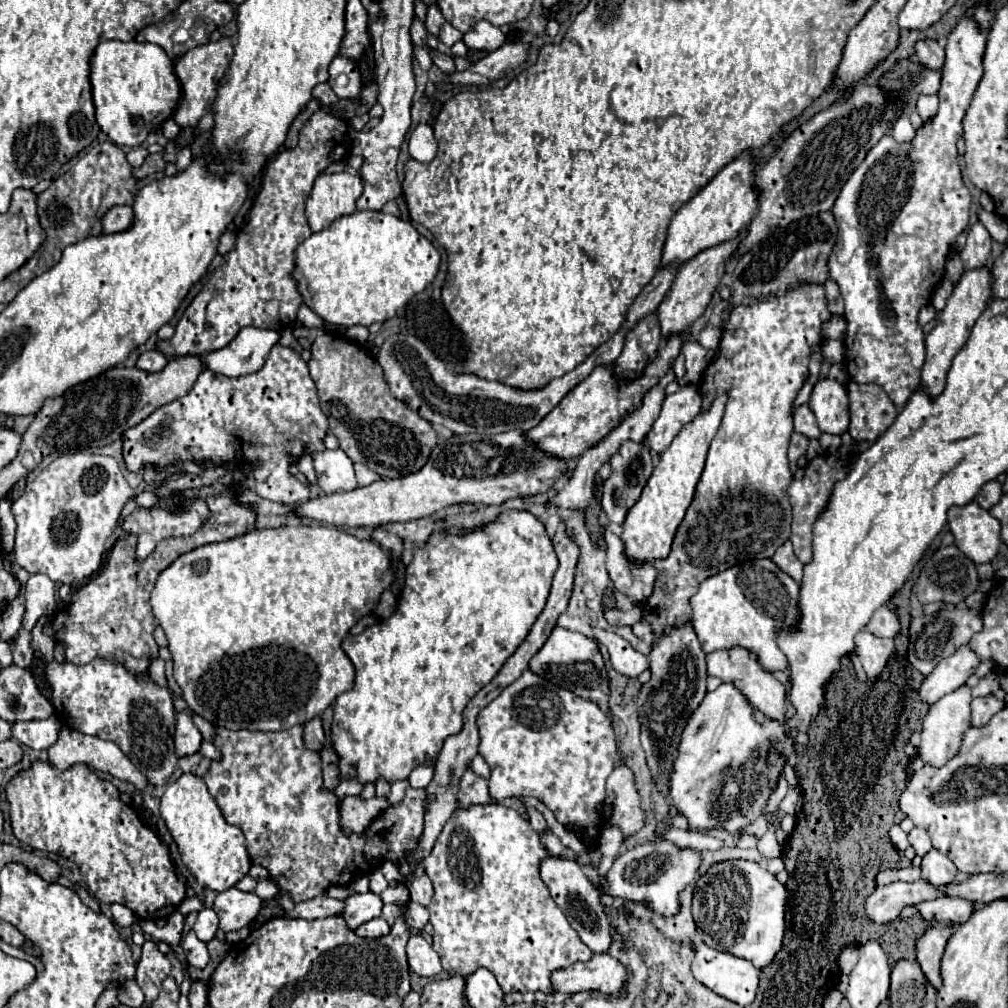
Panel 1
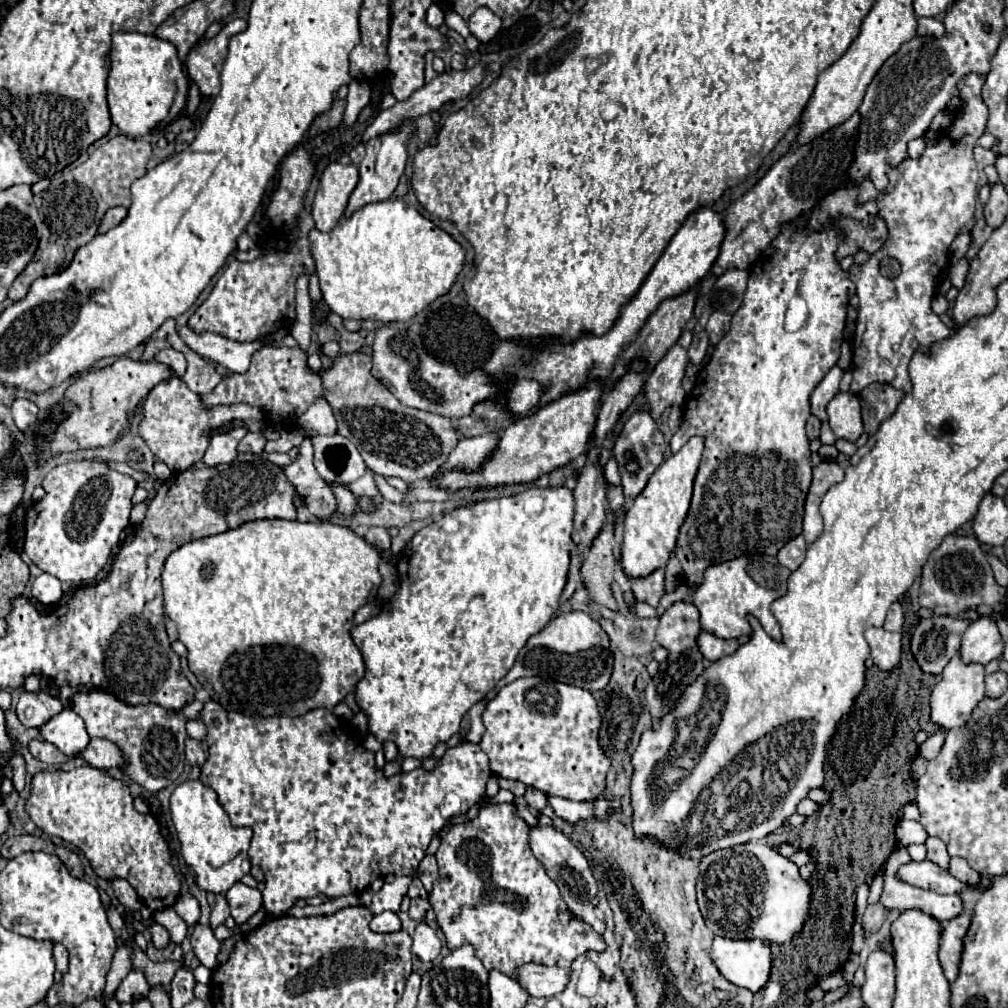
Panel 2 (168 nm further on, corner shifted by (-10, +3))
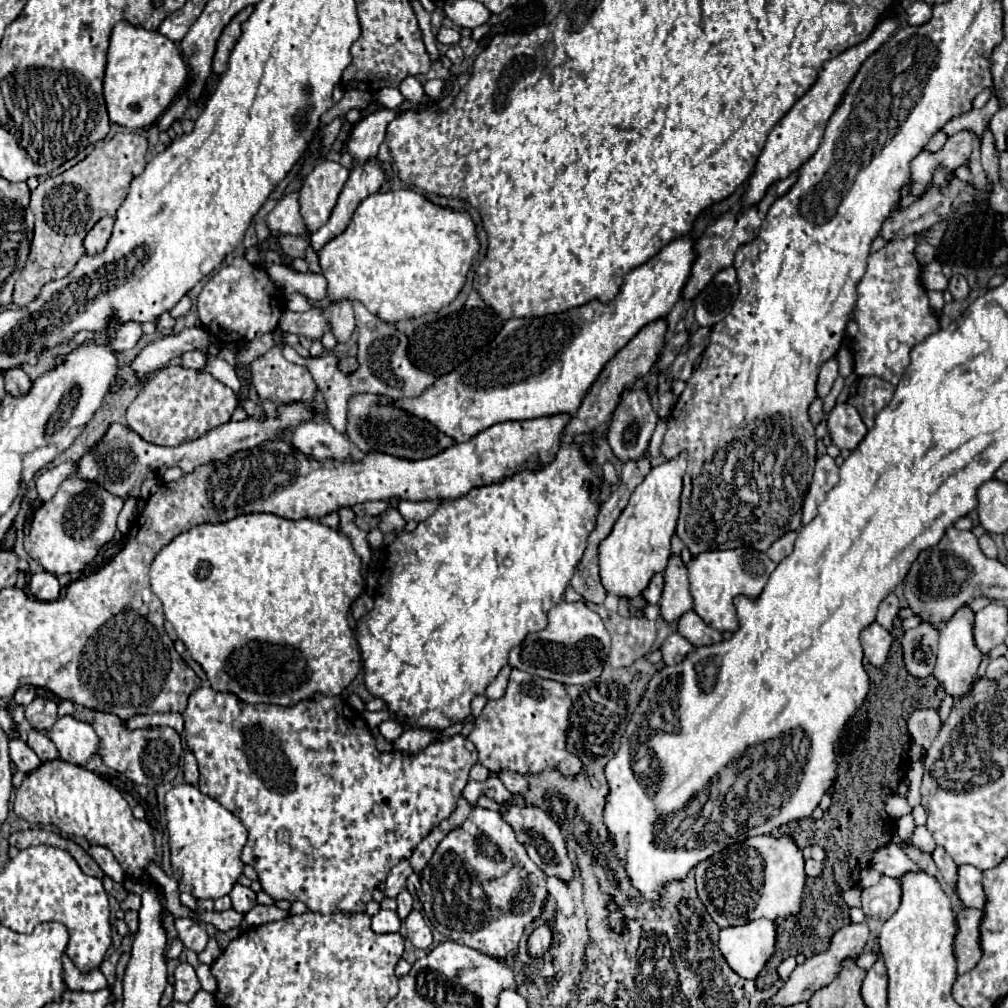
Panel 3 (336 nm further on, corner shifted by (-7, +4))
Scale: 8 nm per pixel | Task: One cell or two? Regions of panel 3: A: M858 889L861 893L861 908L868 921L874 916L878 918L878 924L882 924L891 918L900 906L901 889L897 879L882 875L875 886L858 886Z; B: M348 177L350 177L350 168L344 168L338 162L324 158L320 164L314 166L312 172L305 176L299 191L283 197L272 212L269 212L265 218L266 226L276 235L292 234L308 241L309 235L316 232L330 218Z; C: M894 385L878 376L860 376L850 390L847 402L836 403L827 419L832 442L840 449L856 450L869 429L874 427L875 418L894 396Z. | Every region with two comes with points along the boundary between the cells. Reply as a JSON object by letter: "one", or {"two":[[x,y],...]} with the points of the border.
{"A":"one","B":{"two":[[299,191],[297,198],[298,211],[304,226],[311,232]]},"C":{"two":[[848,400],[857,410],[868,429]]}}

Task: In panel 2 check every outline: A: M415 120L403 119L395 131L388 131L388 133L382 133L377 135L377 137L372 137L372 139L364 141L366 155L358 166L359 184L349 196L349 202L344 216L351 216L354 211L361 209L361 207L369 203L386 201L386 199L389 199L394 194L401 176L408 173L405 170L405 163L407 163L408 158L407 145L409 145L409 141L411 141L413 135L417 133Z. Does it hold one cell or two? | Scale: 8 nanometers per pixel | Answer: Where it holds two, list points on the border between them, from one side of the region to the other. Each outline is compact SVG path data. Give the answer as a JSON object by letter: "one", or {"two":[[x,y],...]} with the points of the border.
{"A":"one"}

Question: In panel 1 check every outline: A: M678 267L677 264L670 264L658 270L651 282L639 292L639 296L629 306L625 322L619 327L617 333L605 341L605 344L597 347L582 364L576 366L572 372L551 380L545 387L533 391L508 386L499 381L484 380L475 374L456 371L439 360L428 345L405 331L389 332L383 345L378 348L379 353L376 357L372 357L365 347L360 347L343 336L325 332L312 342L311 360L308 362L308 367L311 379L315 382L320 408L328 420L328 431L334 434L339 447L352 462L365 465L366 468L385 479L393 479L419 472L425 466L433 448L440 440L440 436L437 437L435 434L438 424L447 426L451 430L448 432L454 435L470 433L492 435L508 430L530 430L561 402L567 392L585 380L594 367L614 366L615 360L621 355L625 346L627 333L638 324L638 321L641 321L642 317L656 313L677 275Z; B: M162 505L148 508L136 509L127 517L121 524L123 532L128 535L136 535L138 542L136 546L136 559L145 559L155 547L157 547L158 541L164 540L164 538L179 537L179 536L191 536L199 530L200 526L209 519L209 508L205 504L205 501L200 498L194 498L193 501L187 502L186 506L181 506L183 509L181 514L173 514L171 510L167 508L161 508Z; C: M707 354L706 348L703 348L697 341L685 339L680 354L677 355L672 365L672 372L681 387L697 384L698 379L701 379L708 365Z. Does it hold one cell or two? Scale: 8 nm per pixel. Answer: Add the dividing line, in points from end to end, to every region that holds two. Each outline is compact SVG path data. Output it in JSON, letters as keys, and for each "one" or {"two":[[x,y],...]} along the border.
{"A":{"two":[[376,357],[390,393],[420,417],[436,426]]},"B":"one","C":{"two":[[680,353],[683,354],[684,358],[684,384]]}}

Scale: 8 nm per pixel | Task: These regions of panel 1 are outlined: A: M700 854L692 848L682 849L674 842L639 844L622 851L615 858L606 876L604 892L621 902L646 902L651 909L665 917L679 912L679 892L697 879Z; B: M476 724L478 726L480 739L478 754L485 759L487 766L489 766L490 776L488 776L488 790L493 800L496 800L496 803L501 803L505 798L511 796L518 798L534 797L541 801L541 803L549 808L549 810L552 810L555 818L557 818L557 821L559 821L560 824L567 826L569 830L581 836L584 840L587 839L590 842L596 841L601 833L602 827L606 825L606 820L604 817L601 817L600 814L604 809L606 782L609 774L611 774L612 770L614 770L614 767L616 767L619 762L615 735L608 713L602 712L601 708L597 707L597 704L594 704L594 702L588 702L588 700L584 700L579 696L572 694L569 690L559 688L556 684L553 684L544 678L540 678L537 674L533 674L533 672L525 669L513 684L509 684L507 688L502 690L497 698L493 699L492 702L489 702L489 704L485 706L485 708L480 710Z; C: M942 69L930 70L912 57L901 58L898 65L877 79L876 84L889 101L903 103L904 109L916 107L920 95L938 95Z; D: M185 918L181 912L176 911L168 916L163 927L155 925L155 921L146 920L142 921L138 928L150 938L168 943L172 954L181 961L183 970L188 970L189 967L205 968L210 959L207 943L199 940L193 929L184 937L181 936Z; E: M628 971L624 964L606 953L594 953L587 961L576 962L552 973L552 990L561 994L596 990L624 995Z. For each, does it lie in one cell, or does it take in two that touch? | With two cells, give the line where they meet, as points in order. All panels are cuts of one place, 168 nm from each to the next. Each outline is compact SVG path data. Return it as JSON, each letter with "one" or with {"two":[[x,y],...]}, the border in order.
{"A":"one","B":"one","C":"one","D":{"two":[[182,937],[181,945],[190,966]]},"E":"one"}

